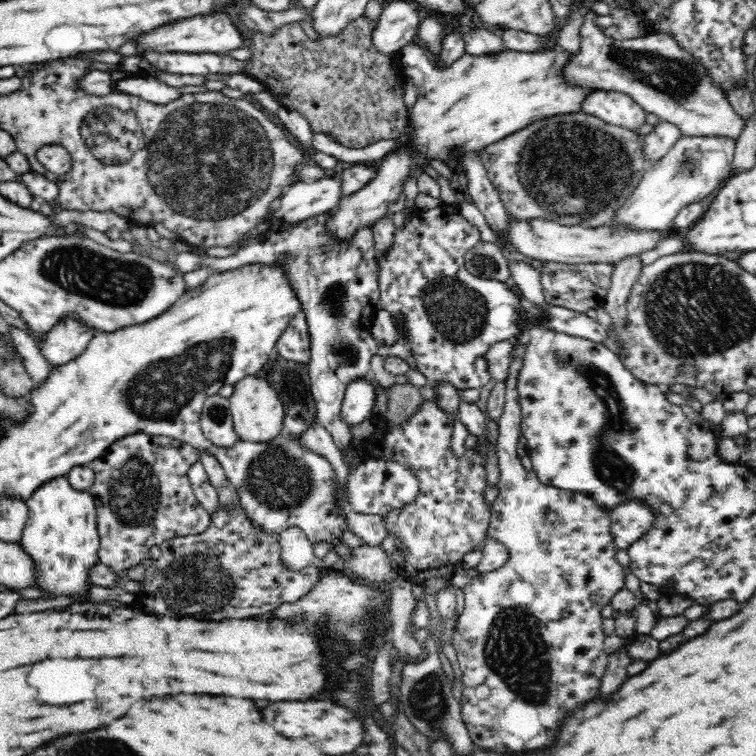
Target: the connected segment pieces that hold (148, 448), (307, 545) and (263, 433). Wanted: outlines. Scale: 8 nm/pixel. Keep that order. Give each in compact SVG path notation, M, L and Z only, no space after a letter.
M137 433L116 440L102 456L86 464L94 471L94 484L89 493L96 503L100 563L109 566L118 577L126 579L128 569L148 557L152 546L160 546L171 538L200 534L210 526L211 516L196 498L188 478L189 468L198 460L200 452L186 442Z
M300 527L285 528L279 535L280 557L288 569L302 570L316 562L313 544Z
M256 375L246 376L246 378L242 378L236 384L233 384L233 393L228 398L231 404L233 425L235 431L237 432L237 436L239 439L245 442L270 442L273 439L276 439L280 434L283 433L283 420L285 417L284 407L280 397L278 397L278 393L276 390L272 388L272 385L268 384L266 380L262 377L257 377Z

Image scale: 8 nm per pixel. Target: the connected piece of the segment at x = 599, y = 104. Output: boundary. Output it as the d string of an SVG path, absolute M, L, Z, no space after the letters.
M592 90L586 96L582 110L606 123L628 130L638 130L646 122L646 111L629 94Z

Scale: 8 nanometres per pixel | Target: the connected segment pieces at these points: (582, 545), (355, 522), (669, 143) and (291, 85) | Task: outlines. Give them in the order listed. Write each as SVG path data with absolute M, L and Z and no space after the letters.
M521 315L521 325L523 330L511 340L515 344L515 350L512 352L512 360L510 360L509 376L504 380L506 386L506 404L504 404L504 412L500 415L499 438L496 444L496 454L498 456L498 464L500 468L499 481L497 483L498 496L496 500L491 502L491 519L487 534L501 542L508 549L508 560L496 570L487 573L480 573L472 578L472 582L463 589L465 605L463 612L459 614L455 630L452 634L453 644L455 646L457 659L460 670L462 671L462 696L459 711L465 722L466 728L469 730L470 738L474 741L477 748L482 750L491 750L498 754L520 754L520 752L532 752L532 750L546 750L556 742L556 736L560 732L560 724L562 720L572 714L574 708L578 708L584 702L590 702L590 692L594 690L594 684L582 684L580 680L584 678L602 678L606 674L609 655L604 651L604 640L606 633L602 629L601 615L602 608L610 605L612 597L625 588L624 567L618 563L616 556L617 548L615 547L613 536L611 535L611 520L607 509L598 505L588 495L577 493L576 491L559 489L553 486L545 485L540 482L536 473L526 471L520 457L518 457L517 447L519 445L521 435L521 410L518 404L518 376L520 370L524 366L523 358L527 350L528 333L524 331L524 325L528 324L526 315Z
M346 511L344 515L347 528L360 538L362 545L380 546L388 534L380 514Z
M661 121L645 136L641 148L643 157L650 163L657 161L676 144L682 135L681 130L676 125Z
M362 15L352 20L338 36L317 41L313 41L309 37L306 38L306 33L304 34L299 22L284 24L284 26L277 28L269 35L254 30L252 34L250 34L250 44L248 44L252 56L250 56L250 60L243 62L243 74L264 84L265 88L274 95L274 98L280 105L286 107L288 110L296 111L304 115L304 118L308 119L310 128L314 133L323 132L328 137L334 138L334 140L342 144L342 146L347 146L348 148L364 148L369 144L378 142L378 140L400 140L407 123L407 109L403 100L404 78L406 74L404 69L400 66L399 51L384 54L380 53L380 51L374 47L374 43L372 43L372 30L376 28L376 24L377 21L372 21L372 19L368 19L366 15Z

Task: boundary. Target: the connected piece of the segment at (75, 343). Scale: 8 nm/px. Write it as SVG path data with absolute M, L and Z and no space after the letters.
M69 315L46 334L40 352L52 368L64 366L79 357L95 335L92 328L87 328L84 322Z

